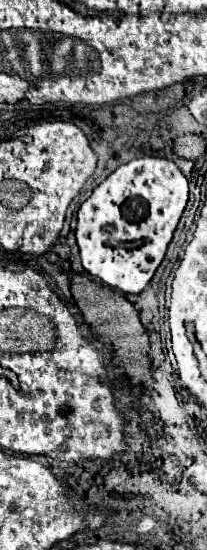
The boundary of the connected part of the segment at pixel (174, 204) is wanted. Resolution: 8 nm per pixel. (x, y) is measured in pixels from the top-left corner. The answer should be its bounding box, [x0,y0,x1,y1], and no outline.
[76,156,188,294]

